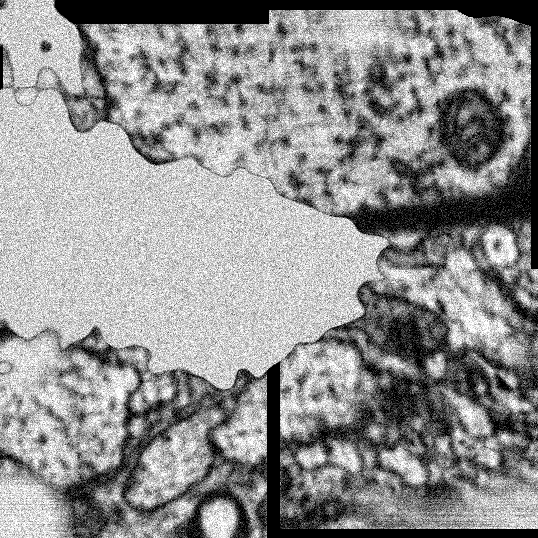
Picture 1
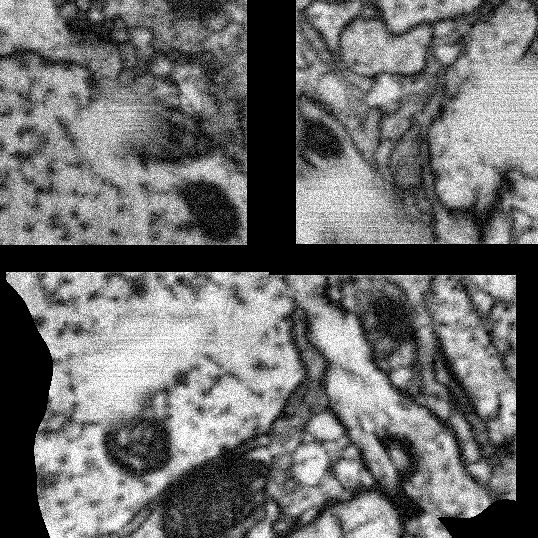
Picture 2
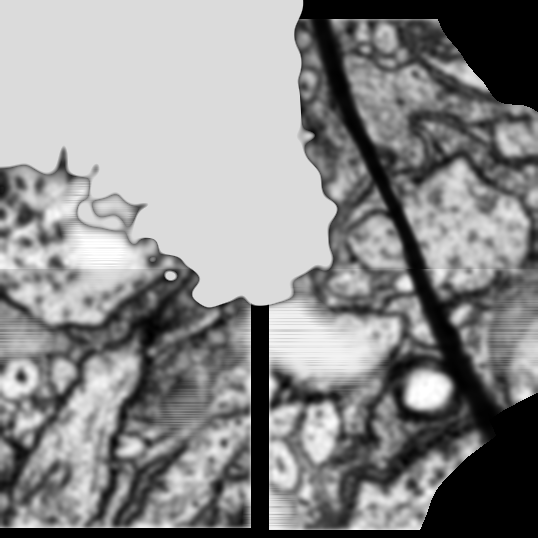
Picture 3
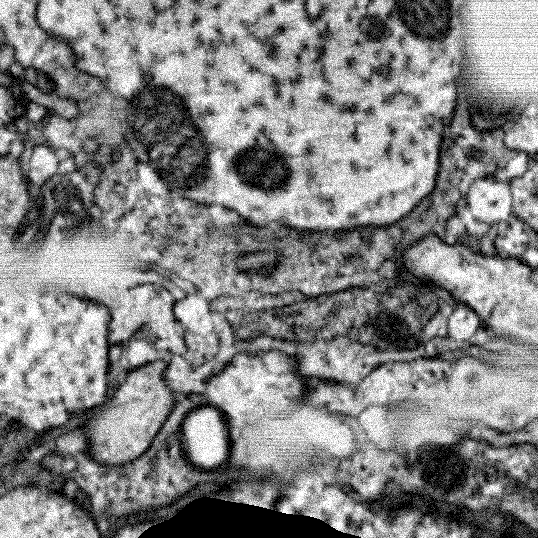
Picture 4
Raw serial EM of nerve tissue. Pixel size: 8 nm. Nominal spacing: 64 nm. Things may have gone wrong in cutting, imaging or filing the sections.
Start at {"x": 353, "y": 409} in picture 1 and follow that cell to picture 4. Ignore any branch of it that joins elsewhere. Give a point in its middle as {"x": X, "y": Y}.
{"x": 251, "y": 385}

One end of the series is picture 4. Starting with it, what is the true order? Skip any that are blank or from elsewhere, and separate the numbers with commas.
4, 3, 2, 1

